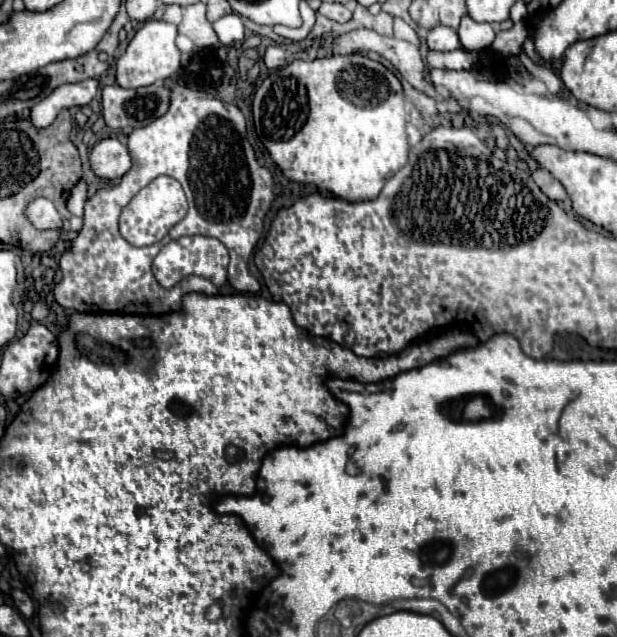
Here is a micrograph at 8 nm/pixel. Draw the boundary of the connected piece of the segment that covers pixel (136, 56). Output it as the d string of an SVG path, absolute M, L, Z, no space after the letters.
M147 20L135 32L125 54L115 64L117 84L121 88L141 88L173 76L179 70L179 56L181 56L179 48L175 46L175 38L177 38L177 26L161 20Z

